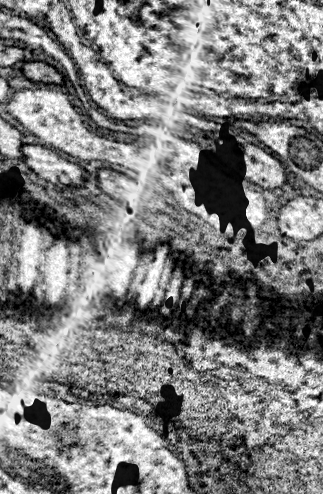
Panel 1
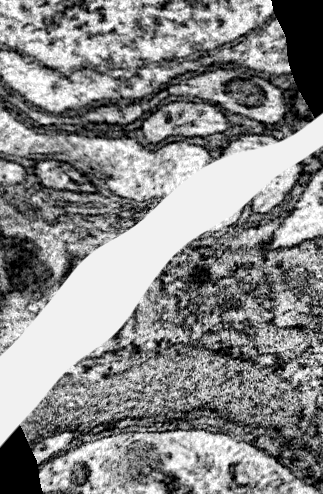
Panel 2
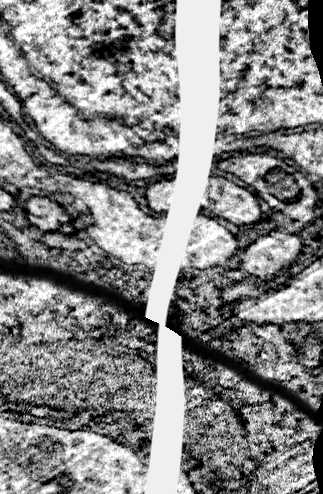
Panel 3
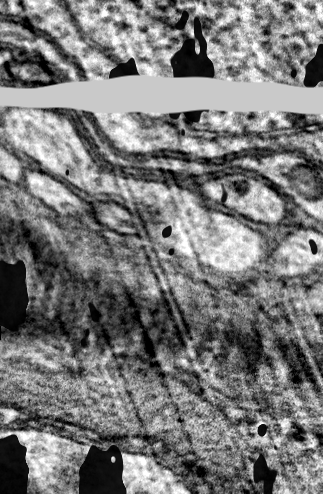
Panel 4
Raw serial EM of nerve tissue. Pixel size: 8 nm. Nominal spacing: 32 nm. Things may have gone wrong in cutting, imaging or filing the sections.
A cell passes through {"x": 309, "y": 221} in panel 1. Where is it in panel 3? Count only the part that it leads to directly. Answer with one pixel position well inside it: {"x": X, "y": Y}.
{"x": 277, "y": 250}

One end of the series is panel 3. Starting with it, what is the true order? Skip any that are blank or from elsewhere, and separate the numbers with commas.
3, 2, 4, 1

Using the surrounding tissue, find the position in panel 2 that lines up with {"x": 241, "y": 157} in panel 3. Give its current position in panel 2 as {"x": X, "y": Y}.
{"x": 191, "y": 78}

